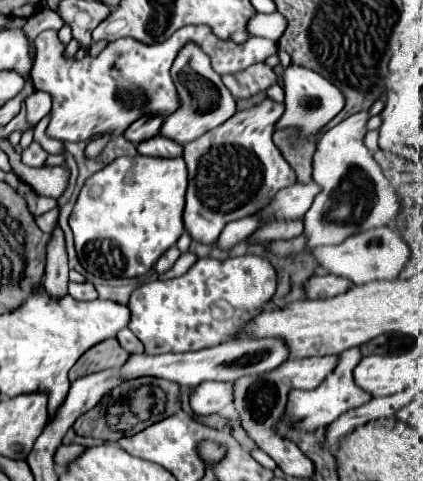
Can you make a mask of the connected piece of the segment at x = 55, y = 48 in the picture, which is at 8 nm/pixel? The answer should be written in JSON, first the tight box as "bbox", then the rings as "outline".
{"bbox":[30,26,278,142],"outline":[[[182,26],[168,40],[158,44],[142,44],[134,38],[110,42],[98,58],[84,60],[66,58],[66,46],[58,40],[56,30],[44,30],[36,38],[36,62],[30,72],[34,88],[52,96],[50,124],[46,136],[62,142],[80,142],[94,136],[122,136],[124,130],[142,116],[170,116],[180,106],[180,98],[170,76],[170,66],[176,52],[186,42],[196,42],[212,60],[212,68],[220,74],[238,74],[252,64],[264,62],[278,54],[278,44],[266,38],[252,36],[244,44],[220,40],[208,26]]]}

